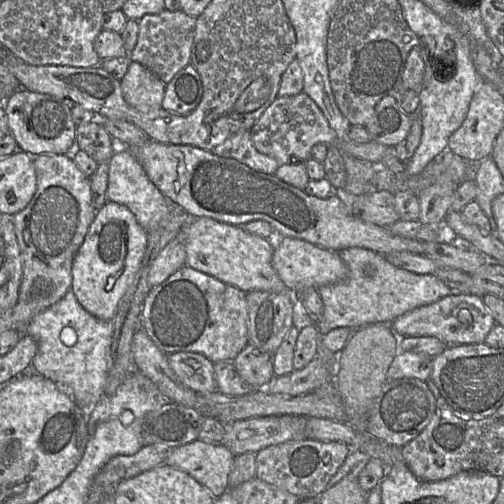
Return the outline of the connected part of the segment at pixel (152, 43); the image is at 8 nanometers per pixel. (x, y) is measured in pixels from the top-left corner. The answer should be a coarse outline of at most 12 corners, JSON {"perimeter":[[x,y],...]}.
{"perimeter":[[165,9],[138,22],[128,59],[168,84],[191,64],[196,18]]}

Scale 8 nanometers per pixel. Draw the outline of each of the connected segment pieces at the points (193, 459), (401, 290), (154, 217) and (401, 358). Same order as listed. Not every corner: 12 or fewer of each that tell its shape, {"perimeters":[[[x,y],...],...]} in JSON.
{"perimeters":[[[197,439],[164,464],[191,475],[216,499],[230,489],[235,456]],[[364,248],[337,252],[348,277],[318,288],[320,335],[391,323],[452,294]],[[128,147],[109,161],[106,198],[146,231],[166,197]],[[399,351],[387,381],[416,378],[426,382],[432,358]]]}

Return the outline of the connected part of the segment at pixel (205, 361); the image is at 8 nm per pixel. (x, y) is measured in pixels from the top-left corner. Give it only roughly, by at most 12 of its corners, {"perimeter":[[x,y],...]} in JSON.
{"perimeter":[[194,352],[167,356],[197,394],[217,391],[214,363]]}

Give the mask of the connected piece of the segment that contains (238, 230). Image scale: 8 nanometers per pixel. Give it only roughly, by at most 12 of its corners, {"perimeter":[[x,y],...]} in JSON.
{"perimeter":[[190,218],[186,266],[245,293],[288,292],[274,245]]}

